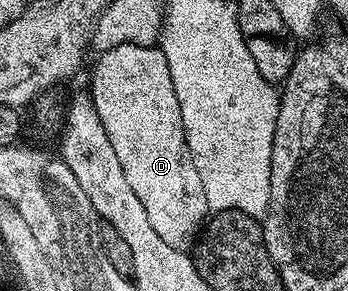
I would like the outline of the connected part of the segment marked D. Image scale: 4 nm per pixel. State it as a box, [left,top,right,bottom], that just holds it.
[91,44,210,252]

